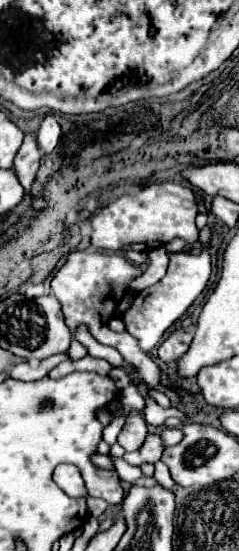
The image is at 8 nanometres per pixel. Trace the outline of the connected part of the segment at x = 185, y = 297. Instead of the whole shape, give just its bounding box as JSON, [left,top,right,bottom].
[122,225,211,351]

